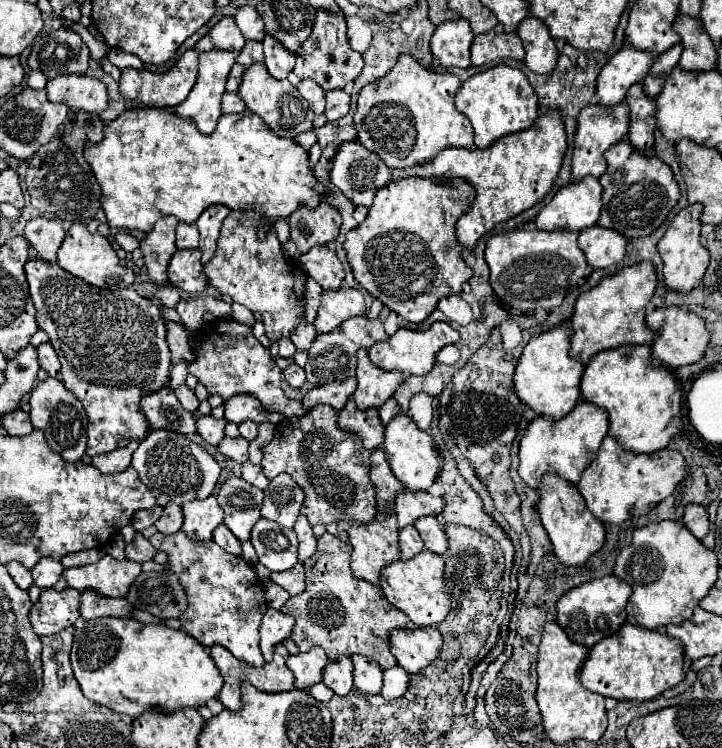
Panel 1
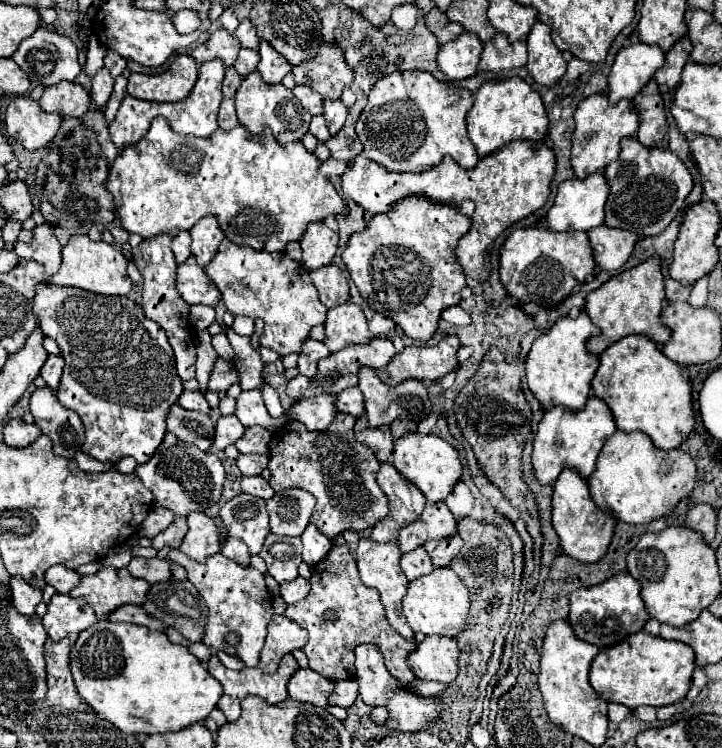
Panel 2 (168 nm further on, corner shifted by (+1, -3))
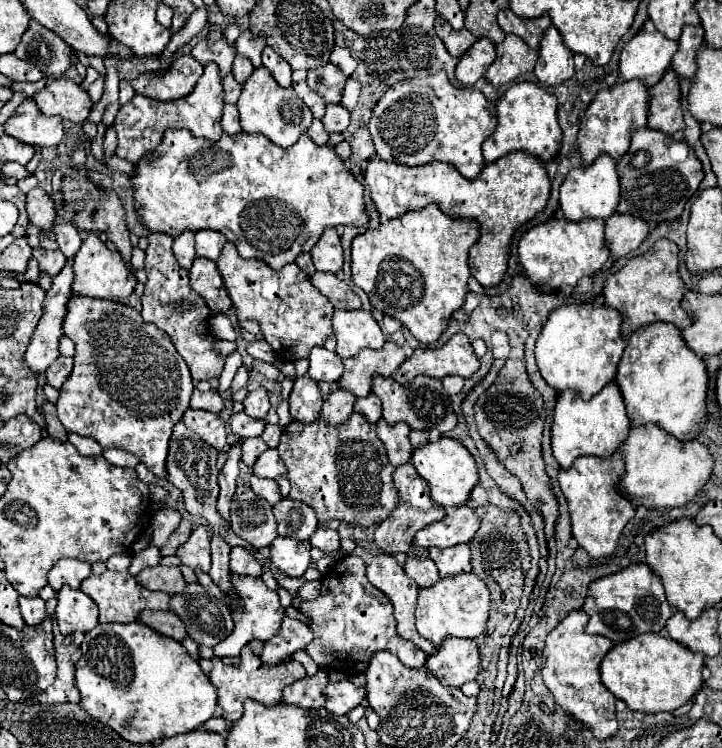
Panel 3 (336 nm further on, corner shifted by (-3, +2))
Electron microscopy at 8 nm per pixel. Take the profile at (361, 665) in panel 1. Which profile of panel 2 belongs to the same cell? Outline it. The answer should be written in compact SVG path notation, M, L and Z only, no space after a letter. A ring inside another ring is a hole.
M362 644L356 648L356 680L360 684L360 696L368 706L386 706L388 720L386 726L396 732L420 732L438 720L442 714L442 698L438 696L420 696L410 690L406 684L400 684L384 666L382 652L374 644Z

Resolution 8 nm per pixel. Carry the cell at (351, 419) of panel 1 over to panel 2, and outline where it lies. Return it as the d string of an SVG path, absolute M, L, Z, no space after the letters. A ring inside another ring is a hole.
M360 416L356 420L356 426L354 426L356 440L360 444L366 444L368 448L372 448L380 462L386 462L390 458L390 454L394 452L392 432L390 432L388 426L386 428L370 428L366 422L368 422L366 416Z

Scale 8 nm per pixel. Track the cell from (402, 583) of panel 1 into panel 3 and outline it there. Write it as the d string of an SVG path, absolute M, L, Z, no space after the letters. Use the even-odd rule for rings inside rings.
M472 573L440 577L432 587L420 589L418 593L416 629L422 637L430 639L434 645L438 645L446 635L474 639L486 627L488 609L490 609L490 593L478 577L474 577Z

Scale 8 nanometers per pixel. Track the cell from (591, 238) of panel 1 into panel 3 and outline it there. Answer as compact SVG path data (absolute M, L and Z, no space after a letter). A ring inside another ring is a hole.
M618 215L606 219L606 247L614 259L626 257L648 237L650 227L646 221L632 215Z

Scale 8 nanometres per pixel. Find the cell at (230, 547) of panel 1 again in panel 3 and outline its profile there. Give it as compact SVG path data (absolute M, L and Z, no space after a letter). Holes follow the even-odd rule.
M232 547L230 571L240 575L262 575L262 563L254 551L248 551L246 547Z

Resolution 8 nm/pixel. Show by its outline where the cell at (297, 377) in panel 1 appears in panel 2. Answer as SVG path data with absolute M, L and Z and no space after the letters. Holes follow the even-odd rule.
M296 376L296 378L292 378L290 382L288 382L288 390L286 390L286 394L292 398L292 400L300 400L302 398L302 394L304 394L304 390L308 388L308 384L310 384L310 380L306 380L306 376Z

